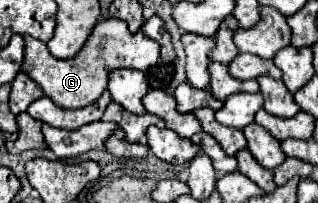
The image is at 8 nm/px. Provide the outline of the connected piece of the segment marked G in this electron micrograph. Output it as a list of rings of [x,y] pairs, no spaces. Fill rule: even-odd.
[[[120,19],[98,21],[92,35],[86,41],[86,47],[76,57],[66,61],[52,57],[46,43],[34,37],[28,37],[24,41],[26,41],[26,55],[24,55],[22,71],[32,81],[36,81],[58,107],[64,109],[82,109],[98,101],[100,95],[108,89],[108,75],[114,69],[128,67],[128,69],[146,71],[160,61],[160,45],[148,39],[142,31],[130,33],[126,23]]]

